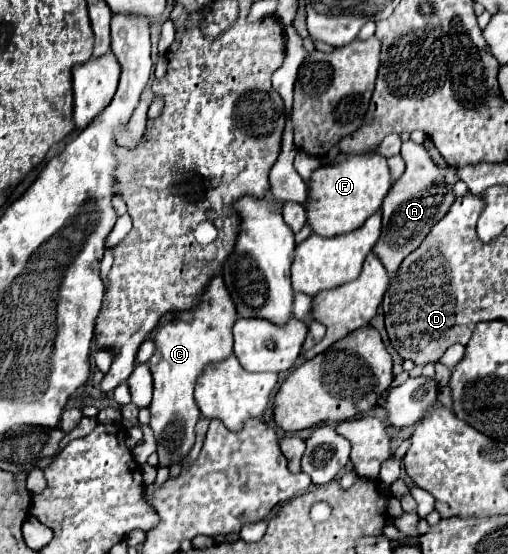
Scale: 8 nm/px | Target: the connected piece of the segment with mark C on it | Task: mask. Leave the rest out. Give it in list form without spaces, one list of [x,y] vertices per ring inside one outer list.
[[[215,277],[211,279],[211,285],[207,285],[207,293],[203,295],[199,309],[193,309],[193,313],[177,313],[171,323],[159,327],[153,333],[157,351],[149,359],[153,373],[149,425],[157,439],[159,467],[169,469],[177,459],[189,455],[191,447],[195,445],[195,425],[201,419],[201,411],[193,399],[193,389],[205,367],[217,365],[233,353],[231,327],[235,321],[235,305],[227,293],[223,279]]]

